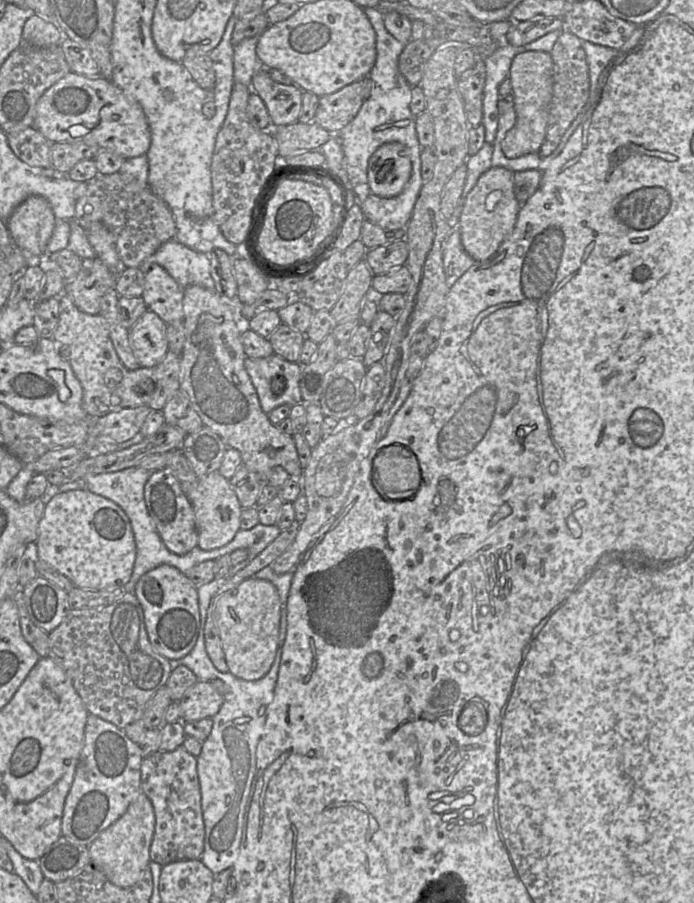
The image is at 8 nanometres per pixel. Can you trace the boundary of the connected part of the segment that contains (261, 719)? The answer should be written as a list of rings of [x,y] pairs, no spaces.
[[[204,625],[199,627],[198,638],[192,651],[181,659],[169,662],[172,670],[181,665],[188,667],[198,681],[220,679],[228,686],[223,704],[212,718],[212,730],[202,742],[202,750],[197,757],[205,829],[204,849],[200,861],[215,875],[232,868],[239,853],[244,809],[256,770],[256,750],[274,698],[282,651],[276,652],[270,670],[261,679],[242,680],[230,672],[222,673],[215,668],[206,652]]]

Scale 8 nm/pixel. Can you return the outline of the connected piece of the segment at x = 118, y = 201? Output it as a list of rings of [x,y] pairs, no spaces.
[[[119,172],[110,174],[110,175],[100,175],[98,174],[97,177],[90,181],[84,181],[87,184],[86,192],[83,196],[81,196],[75,205],[75,220],[86,232],[90,228],[90,225],[93,222],[101,222],[107,229],[114,235],[115,237],[115,244],[117,253],[120,258],[121,267],[122,268],[139,268],[142,262],[148,258],[149,256],[153,255],[164,243],[173,239],[176,234],[176,224],[173,217],[173,214],[166,203],[160,199],[154,192],[148,187],[141,192],[130,192],[126,190],[126,185],[122,181],[121,174]]]

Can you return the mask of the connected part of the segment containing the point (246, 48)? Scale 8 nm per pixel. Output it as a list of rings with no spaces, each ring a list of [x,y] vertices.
[[[260,36],[246,38],[234,46],[234,80],[246,86],[251,86],[252,78],[259,69],[264,68],[256,54],[256,46]]]

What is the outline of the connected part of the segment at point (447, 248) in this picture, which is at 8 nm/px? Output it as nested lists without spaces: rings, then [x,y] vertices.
[[[452,228],[443,250],[443,266],[449,289],[475,262],[463,248],[459,230]]]

